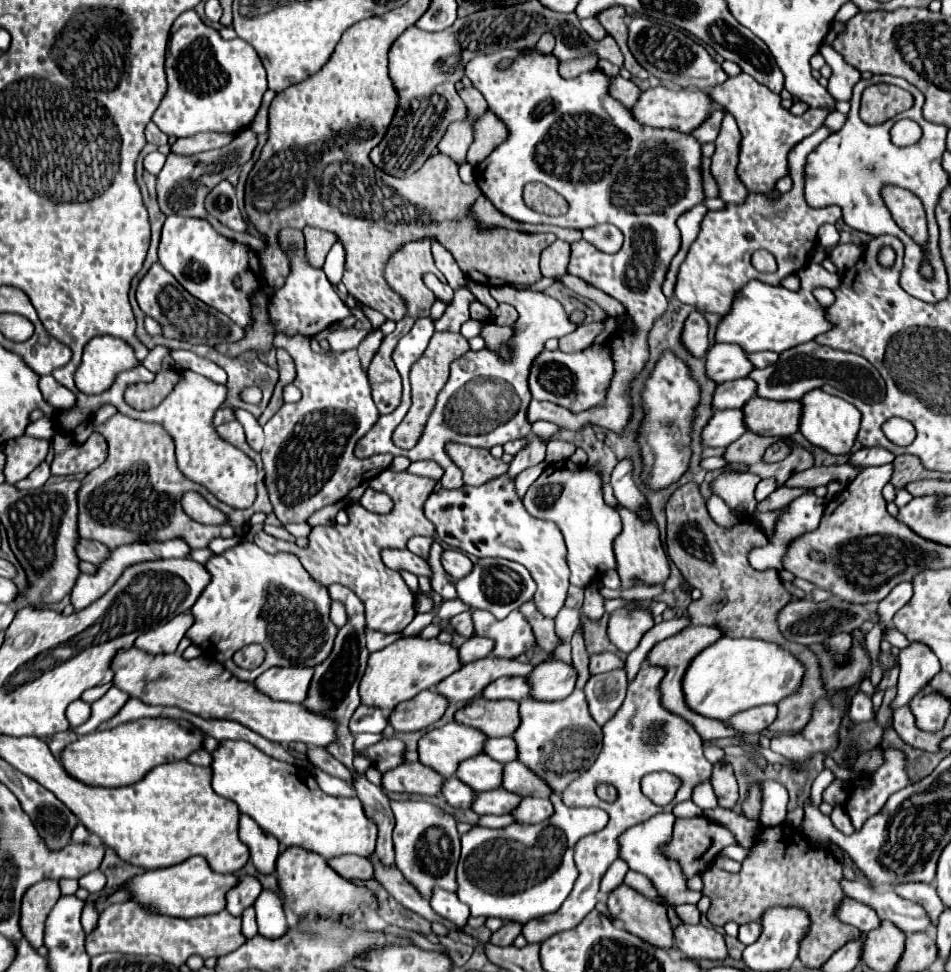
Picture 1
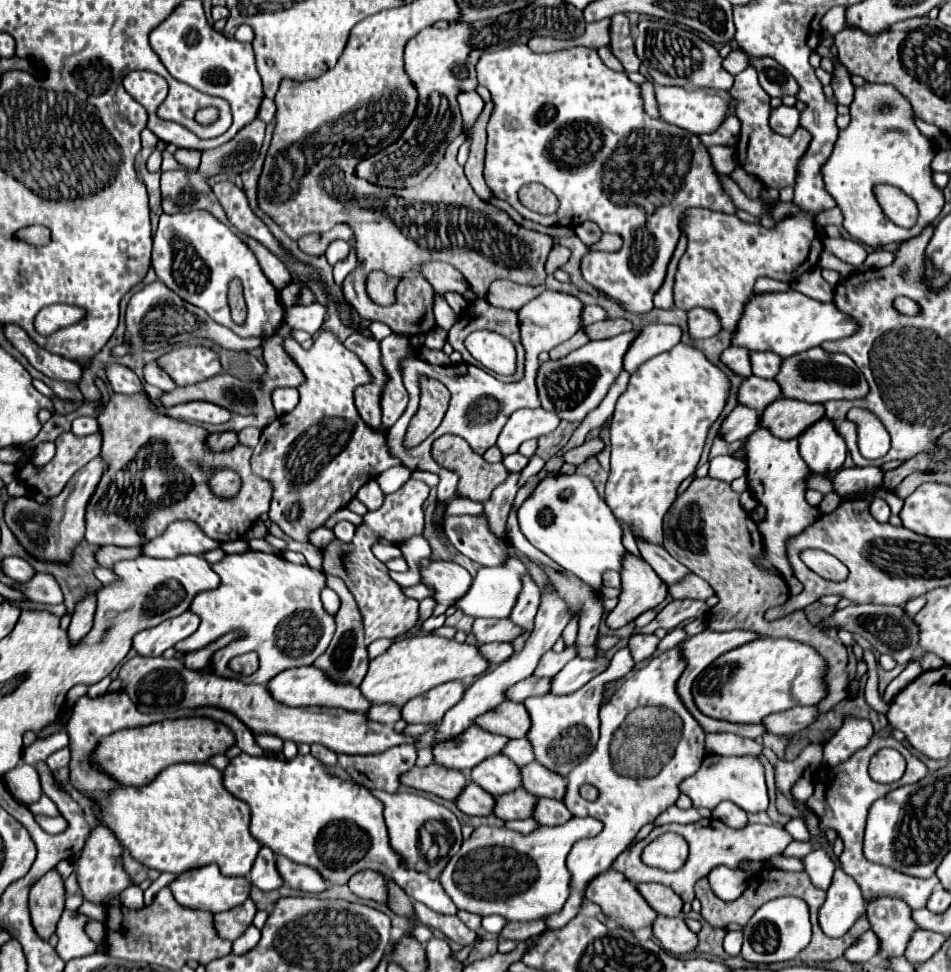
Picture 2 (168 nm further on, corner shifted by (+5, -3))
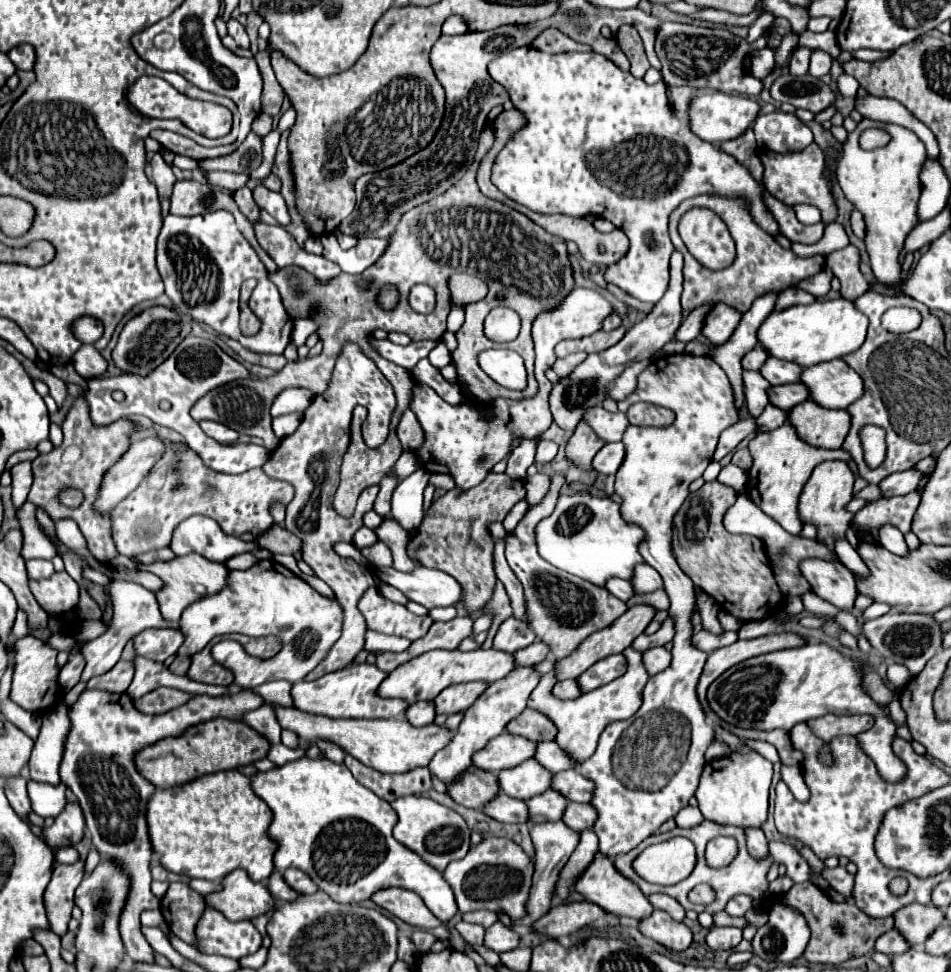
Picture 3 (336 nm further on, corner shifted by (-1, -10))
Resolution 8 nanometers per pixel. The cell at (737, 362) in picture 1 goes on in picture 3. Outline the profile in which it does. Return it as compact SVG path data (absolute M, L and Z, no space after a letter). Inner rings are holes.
M756 346L754 350L750 350L744 358L742 358L742 368L744 370L760 370L760 366L764 364L764 360L768 358L768 352L762 346Z

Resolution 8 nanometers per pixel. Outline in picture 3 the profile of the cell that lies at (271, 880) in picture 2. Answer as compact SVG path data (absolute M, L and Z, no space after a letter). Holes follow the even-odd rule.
M272 872L270 874L270 878L268 878L268 890L270 890L270 894L276 898L276 900L286 900L286 902L290 902L290 900L294 900L298 894L284 882L284 878L280 876L280 872Z

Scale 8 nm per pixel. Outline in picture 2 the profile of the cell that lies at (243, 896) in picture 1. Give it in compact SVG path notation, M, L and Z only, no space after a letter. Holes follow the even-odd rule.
M248 899L240 907L234 907L226 913L216 913L214 929L218 929L218 937L230 939L230 941L238 939L238 935L242 935L242 931L246 931L246 927L252 923L254 913L256 913L256 907L254 907L252 899Z

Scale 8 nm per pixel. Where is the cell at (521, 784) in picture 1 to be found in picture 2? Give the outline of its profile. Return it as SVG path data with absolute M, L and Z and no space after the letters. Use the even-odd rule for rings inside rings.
M536 761L522 767L522 787L536 797L564 799L566 795L566 779L558 773L550 773L546 767L540 767Z

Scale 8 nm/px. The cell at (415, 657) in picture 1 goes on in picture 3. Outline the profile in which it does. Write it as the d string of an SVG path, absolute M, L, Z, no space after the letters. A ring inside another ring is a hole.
M478 648L472 652L462 652L462 650L432 650L426 654L420 654L404 664L400 664L396 670L392 670L376 690L380 698L400 698L408 704L420 702L420 700L434 700L444 688L452 684L462 684L462 682L496 682L504 678L510 670L514 668L512 654L494 650L494 648Z

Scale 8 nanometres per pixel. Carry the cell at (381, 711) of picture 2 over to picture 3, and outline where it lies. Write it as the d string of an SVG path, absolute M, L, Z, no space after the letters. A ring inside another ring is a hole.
M416 702L416 704L410 704L406 710L404 710L404 718L412 724L412 726L426 726L434 720L434 706L432 702Z

